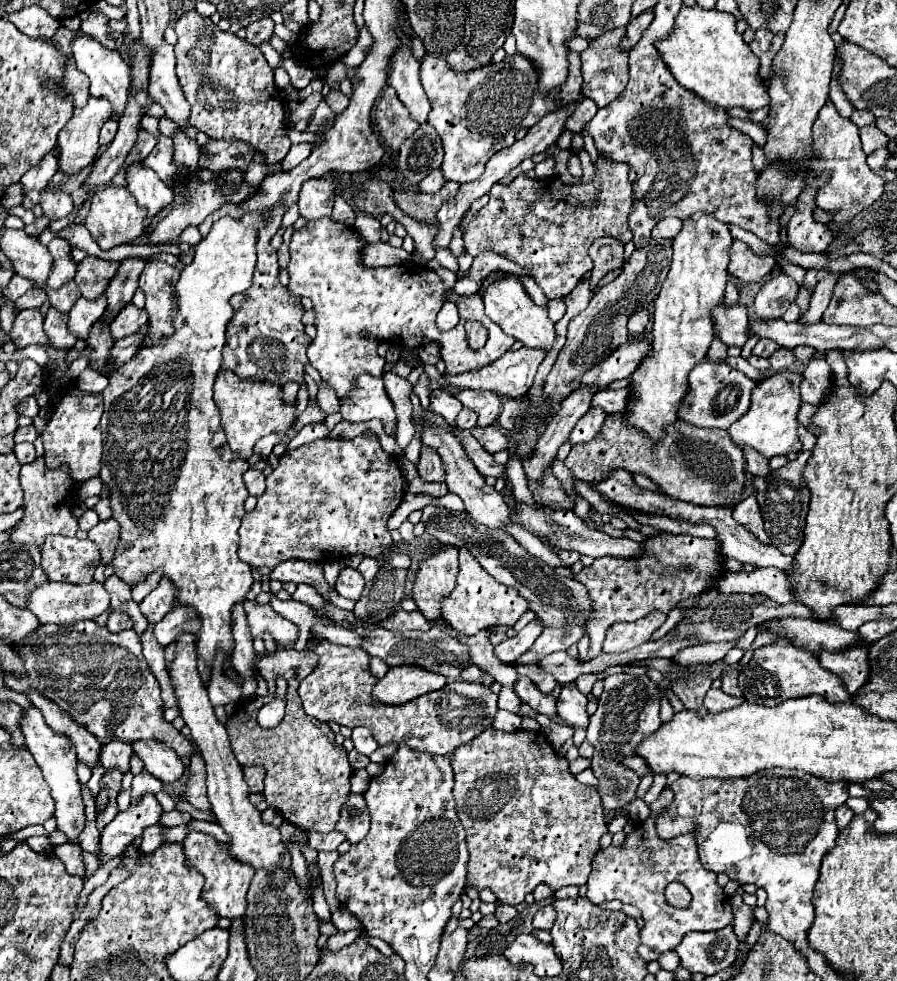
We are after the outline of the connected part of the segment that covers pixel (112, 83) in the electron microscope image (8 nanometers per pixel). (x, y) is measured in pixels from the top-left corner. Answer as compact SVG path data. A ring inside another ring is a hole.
M77 38L71 44L71 52L73 52L73 58L77 62L77 68L81 72L85 72L91 80L91 88L89 88L91 96L95 96L95 98L103 96L105 100L109 100L111 108L113 108L111 120L119 122L119 116L123 116L123 108L127 106L127 96L131 96L127 92L127 88L131 88L131 70L129 70L129 66L123 62L123 58L119 56L117 50L103 48L99 42L87 40L87 38Z

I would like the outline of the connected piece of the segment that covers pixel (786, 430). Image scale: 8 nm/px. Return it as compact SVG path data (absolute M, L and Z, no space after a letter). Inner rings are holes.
M793 370L777 372L763 382L759 382L751 392L751 408L727 430L733 444L739 448L753 448L767 460L773 456L787 456L789 452L799 452L801 442L797 436L797 410L801 404L799 396L801 374Z

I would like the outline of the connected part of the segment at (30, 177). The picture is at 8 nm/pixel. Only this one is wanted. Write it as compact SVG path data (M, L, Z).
M55 150L49 152L35 168L31 168L23 178L21 178L21 186L23 186L23 196L27 196L31 190L43 190L47 186L47 182L51 180L51 176L57 172L57 156Z

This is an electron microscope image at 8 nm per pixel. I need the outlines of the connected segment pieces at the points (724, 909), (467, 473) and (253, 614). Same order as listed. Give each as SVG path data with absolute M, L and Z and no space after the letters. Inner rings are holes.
M665 788L659 794L659 798L649 806L651 808L649 818L627 836L623 846L609 846L595 854L593 870L587 882L589 888L587 898L593 904L617 898L623 904L633 904L641 910L645 926L641 930L639 956L645 962L657 960L663 952L677 948L683 936L693 930L707 932L707 930L719 930L733 924L731 904L723 888L717 884L717 874L705 870L703 864L699 862L697 844L693 836L685 834L671 840L663 840L657 836L655 820L663 810L667 810L667 806L671 806L671 802L673 802L673 794L669 788ZM673 880L685 884L693 894L693 900L687 908L675 908L665 900L665 888Z
M425 428L421 442L423 442L425 446L435 448L435 450L439 452L439 456L441 456L441 460L443 460L443 464L445 464L445 472L447 472L445 484L447 484L449 492L457 494L457 496L463 500L467 514L469 514L475 522L479 522L479 524L483 524L483 526L487 526L487 528L497 528L497 530L501 530L501 532L505 532L507 526L513 524L513 520L515 520L515 518L513 518L513 510L509 508L509 504L507 504L503 492L497 492L493 486L487 486L487 484L485 484L483 476L477 472L477 468L473 466L473 462L465 456L465 452L463 452L459 440L457 440L451 432L435 430L435 428Z
M243 602L245 614L247 614L247 622L251 628L251 636L253 638L261 638L263 632L271 634L273 640L277 642L277 646L281 648L291 648L297 638L299 638L299 628L289 622L287 618L283 618L281 614L277 614L271 604L257 604L257 602Z

